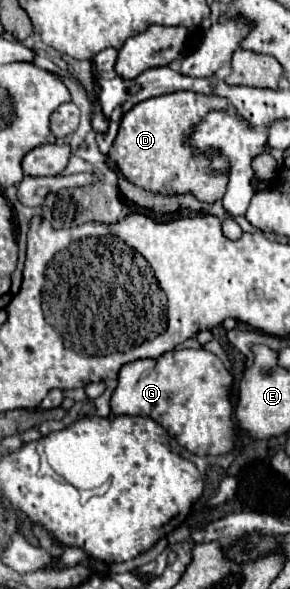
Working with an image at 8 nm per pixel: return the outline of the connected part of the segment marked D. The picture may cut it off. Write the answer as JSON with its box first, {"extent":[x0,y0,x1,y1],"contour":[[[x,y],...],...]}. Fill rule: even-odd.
{"extent":[108,92,228,202],"contour":[[[172,92],[156,98],[148,98],[132,106],[120,122],[118,136],[110,148],[108,157],[118,164],[126,180],[156,194],[194,194],[202,202],[214,202],[224,196],[228,174],[210,174],[210,158],[194,158],[186,146],[182,146],[182,130],[190,122],[198,122],[206,110],[226,110],[228,100],[216,94],[198,92]]]}

